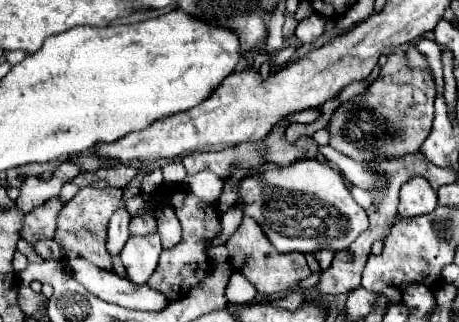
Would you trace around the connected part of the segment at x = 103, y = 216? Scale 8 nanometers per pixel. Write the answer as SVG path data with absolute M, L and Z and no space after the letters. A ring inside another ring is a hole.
M83 188L81 194L77 194L69 204L63 206L57 218L57 232L55 242L63 248L63 256L67 260L79 256L85 260L91 260L100 269L111 271L113 268L112 258L106 249L107 226L109 218L117 208L121 206L121 188L107 188L107 190L93 190ZM73 254L73 256L71 256Z

